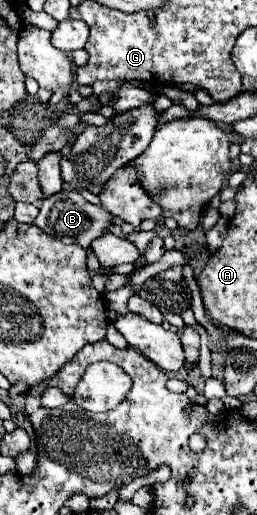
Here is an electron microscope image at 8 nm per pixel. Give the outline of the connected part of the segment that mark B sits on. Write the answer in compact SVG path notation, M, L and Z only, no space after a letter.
M63 190L45 198L37 218L33 220L33 226L41 228L45 234L61 240L63 244L79 244L81 248L89 248L89 244L95 238L99 238L109 224L111 224L111 214L105 208L89 204L87 200L83 200L79 192L63 192Z

